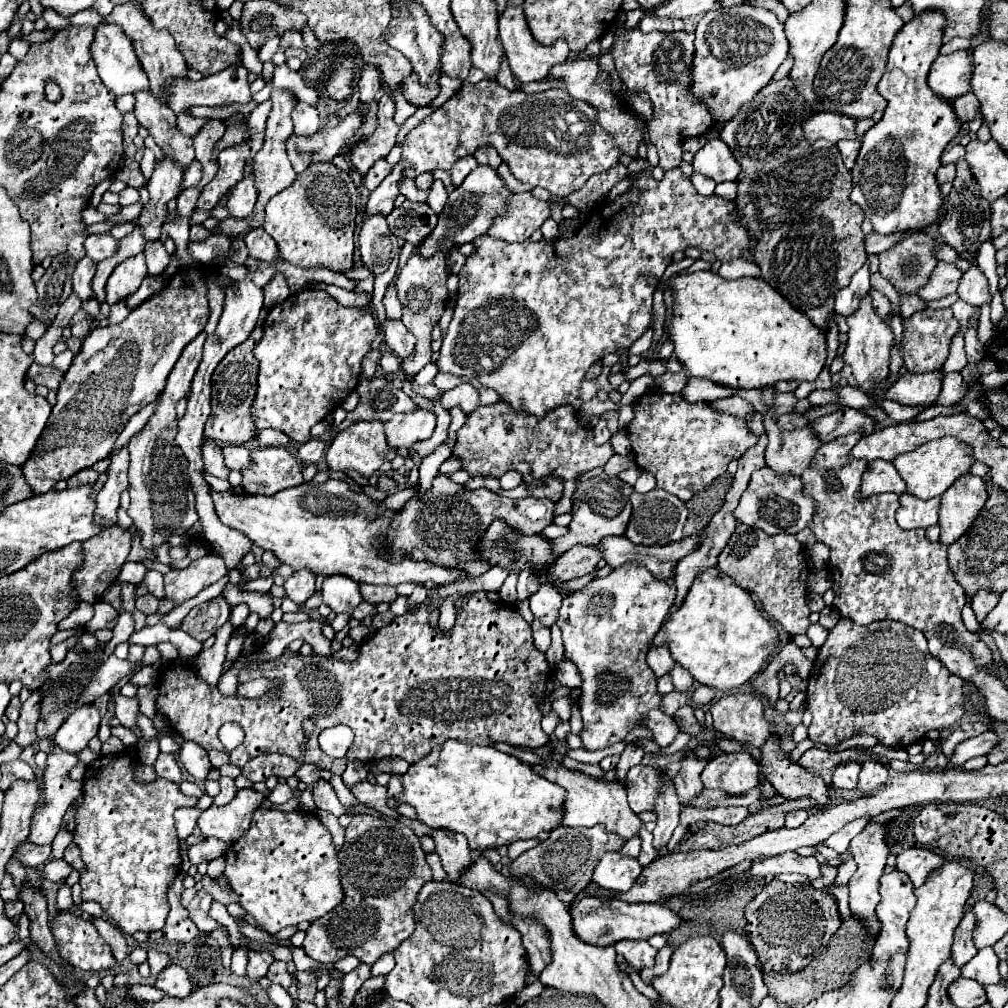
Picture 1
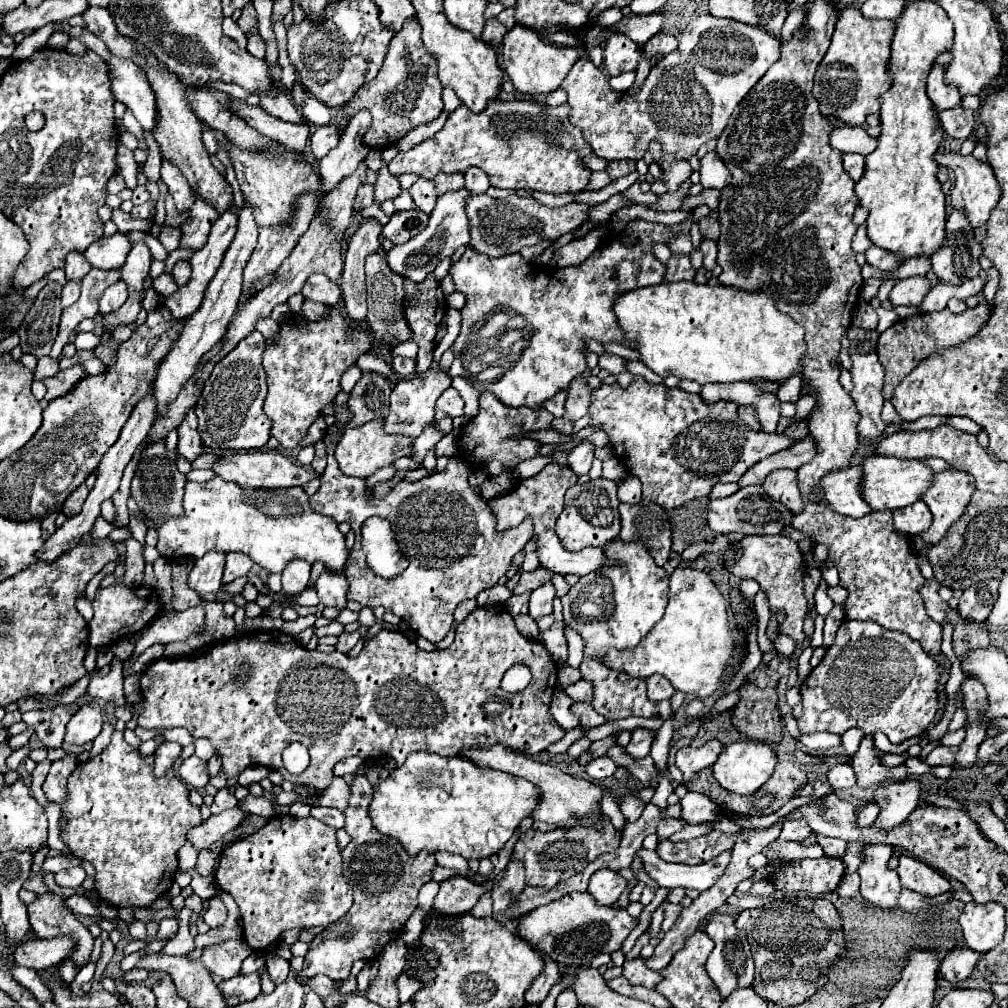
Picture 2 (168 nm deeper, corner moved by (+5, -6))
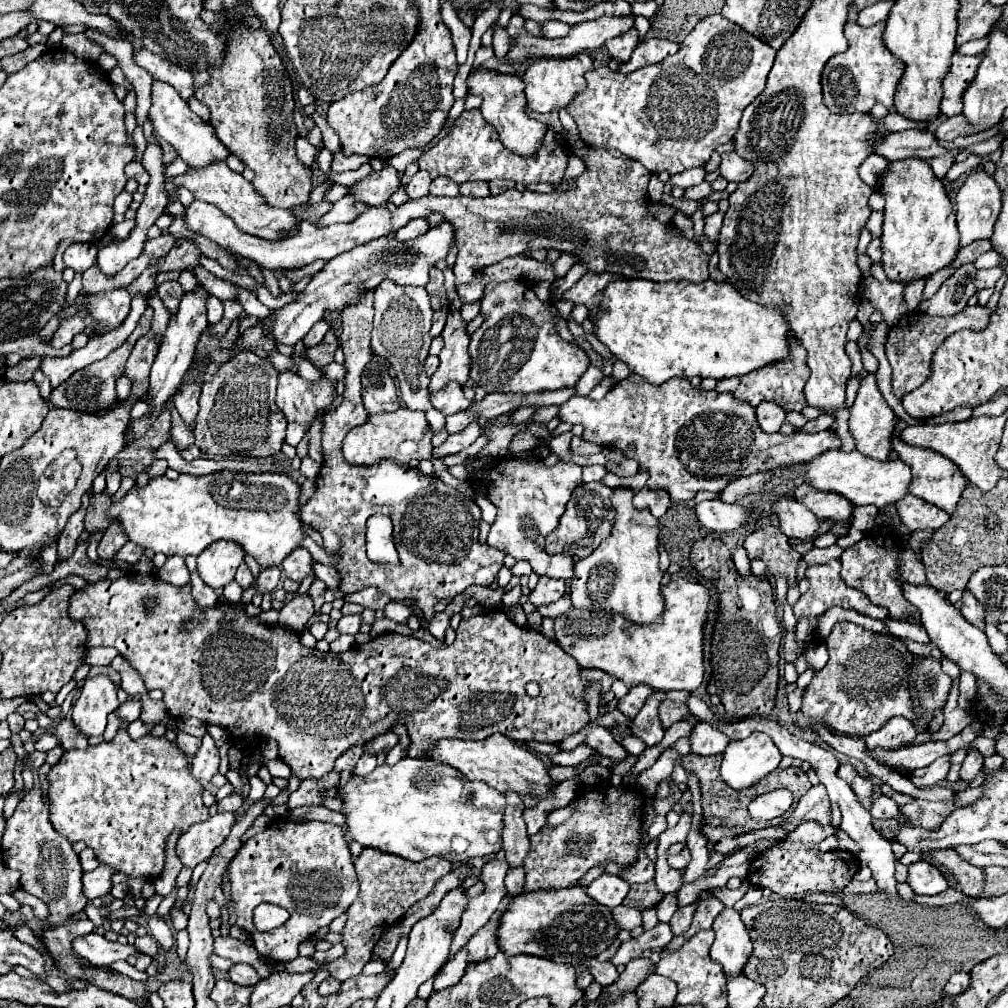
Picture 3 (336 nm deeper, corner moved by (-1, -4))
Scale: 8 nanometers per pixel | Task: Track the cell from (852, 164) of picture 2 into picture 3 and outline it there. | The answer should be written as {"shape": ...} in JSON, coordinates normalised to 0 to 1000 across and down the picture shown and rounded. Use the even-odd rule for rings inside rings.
{"shape":[[[865,152],[865,154],[861,154],[861,156],[857,158],[857,162],[853,164],[853,176],[857,178],[859,184],[869,186],[869,184],[873,182],[873,176],[877,174],[881,162],[883,162],[883,160],[881,160],[881,158],[875,158],[875,154]]]}

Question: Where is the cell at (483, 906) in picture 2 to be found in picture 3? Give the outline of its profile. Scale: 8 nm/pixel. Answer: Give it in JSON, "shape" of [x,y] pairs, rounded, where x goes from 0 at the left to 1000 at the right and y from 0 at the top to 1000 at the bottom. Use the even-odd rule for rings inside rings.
{"shape":[[[462,939],[431,969],[431,981],[438,983],[442,979],[454,977],[460,965],[462,965]]]}

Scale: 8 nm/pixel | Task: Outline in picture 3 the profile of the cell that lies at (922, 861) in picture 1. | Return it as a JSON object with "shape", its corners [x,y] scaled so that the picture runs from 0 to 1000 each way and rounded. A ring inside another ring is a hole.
{"shape":[[[911,854],[901,860],[901,878],[911,888],[931,888],[940,882],[940,874],[933,862],[921,854]]]}

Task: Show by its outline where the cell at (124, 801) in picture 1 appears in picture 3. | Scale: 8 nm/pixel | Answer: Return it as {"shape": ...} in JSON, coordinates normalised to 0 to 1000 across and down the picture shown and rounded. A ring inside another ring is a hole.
{"shape":[[[117,723],[115,731],[107,737],[103,735],[99,739],[89,739],[83,745],[63,745],[60,755],[50,761],[46,773],[50,791],[50,814],[56,824],[69,834],[83,834],[93,842],[99,856],[109,858],[127,870],[145,870],[147,874],[155,872],[163,862],[167,826],[175,820],[187,824],[192,816],[206,813],[206,803],[200,797],[200,777],[190,771],[187,753],[177,743],[177,739],[163,731],[143,729],[139,733],[131,733],[125,723]]]}

